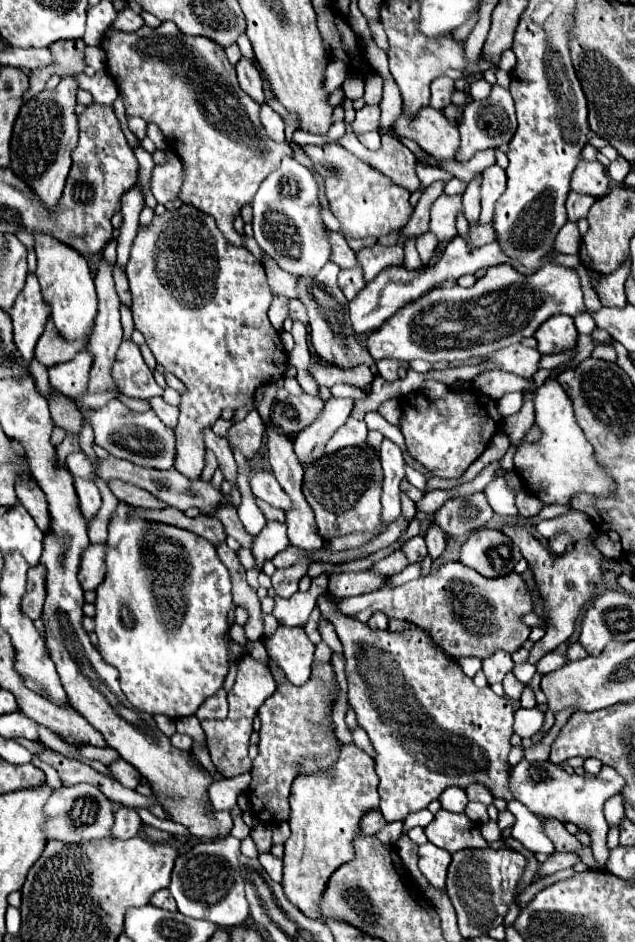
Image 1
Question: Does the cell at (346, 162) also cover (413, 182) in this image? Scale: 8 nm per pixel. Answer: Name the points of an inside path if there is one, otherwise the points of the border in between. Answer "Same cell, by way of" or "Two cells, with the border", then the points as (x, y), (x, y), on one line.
Two cells, with the border (337, 142), (347, 151), (365, 161), (365, 163), (387, 175), (397, 185), (412, 192)

